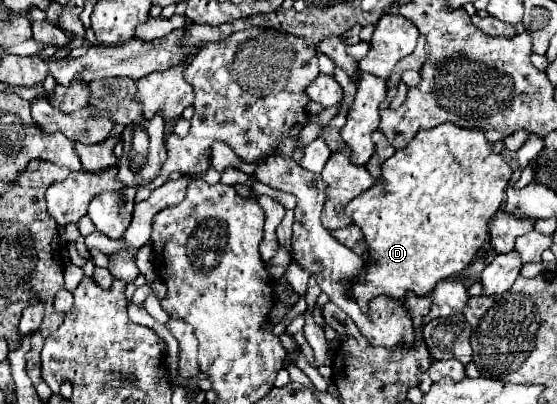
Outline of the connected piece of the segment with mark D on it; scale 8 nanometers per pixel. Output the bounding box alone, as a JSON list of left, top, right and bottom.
[344,123,514,309]

